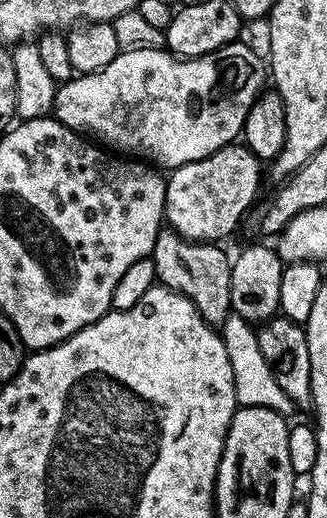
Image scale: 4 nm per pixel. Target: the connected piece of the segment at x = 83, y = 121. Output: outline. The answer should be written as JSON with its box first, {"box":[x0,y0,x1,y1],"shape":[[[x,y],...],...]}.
{"box":[53,41,268,169],"shape":[[[243,41],[230,43],[196,59],[176,57],[163,47],[123,49],[101,70],[76,74],[67,82],[60,82],[55,93],[53,115],[69,129],[94,137],[104,144],[112,143],[107,145],[120,152],[150,161],[159,169],[174,169],[201,161],[234,144],[240,138],[253,101],[264,90],[263,78],[266,80],[268,75],[264,56],[262,59]]]}

